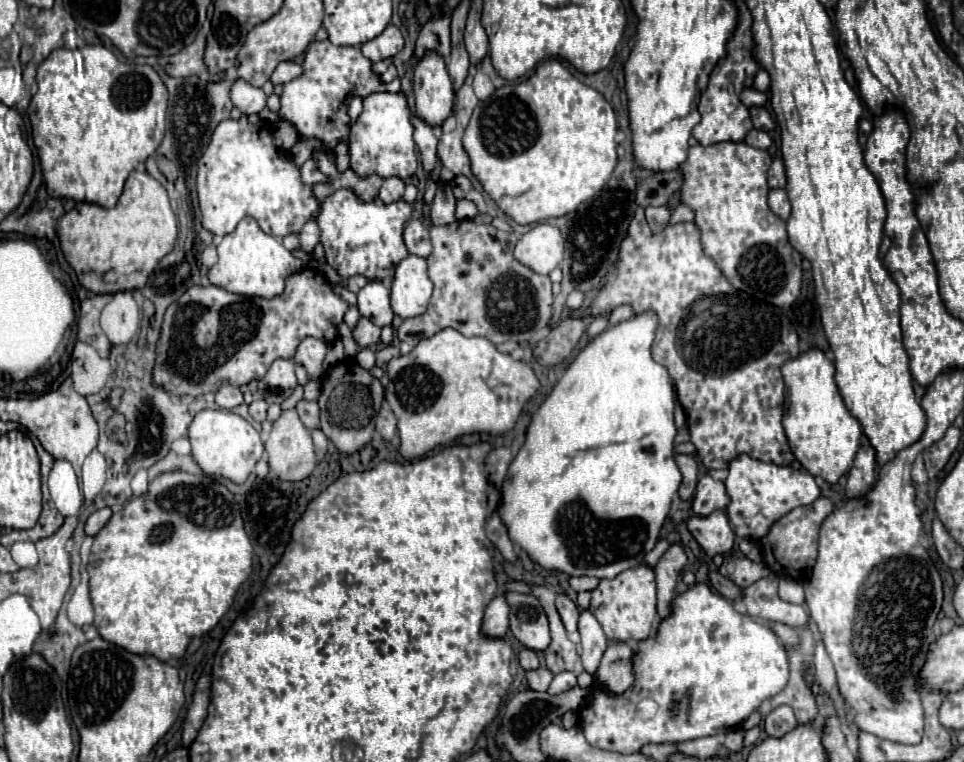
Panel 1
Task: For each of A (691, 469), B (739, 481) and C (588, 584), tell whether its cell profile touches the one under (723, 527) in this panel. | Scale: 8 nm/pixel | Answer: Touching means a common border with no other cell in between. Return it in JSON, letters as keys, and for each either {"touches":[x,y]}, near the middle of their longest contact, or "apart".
{"A":"apart","B":{"touches":[731,525]},"C":"apart"}

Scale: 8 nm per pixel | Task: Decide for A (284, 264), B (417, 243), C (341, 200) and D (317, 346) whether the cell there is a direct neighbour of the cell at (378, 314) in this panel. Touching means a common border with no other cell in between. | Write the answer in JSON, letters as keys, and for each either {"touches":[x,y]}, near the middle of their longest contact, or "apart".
{"A":"apart","B":"apart","C":{"touches":[379,280]},"D":"apart"}

